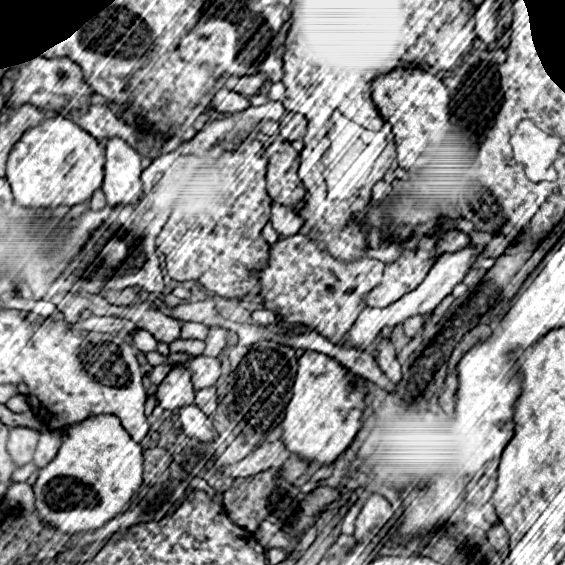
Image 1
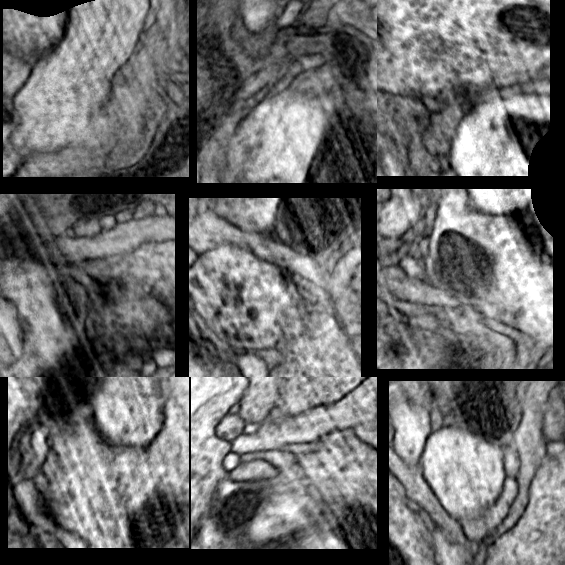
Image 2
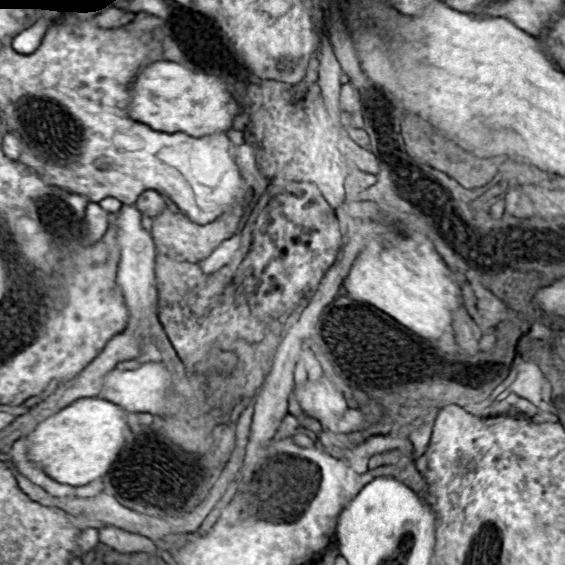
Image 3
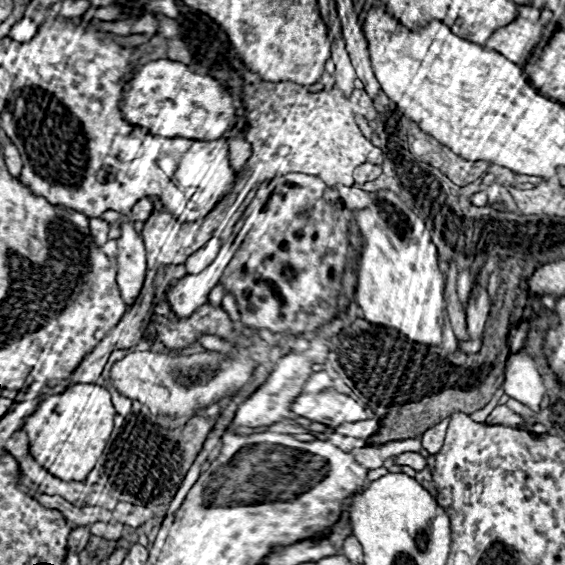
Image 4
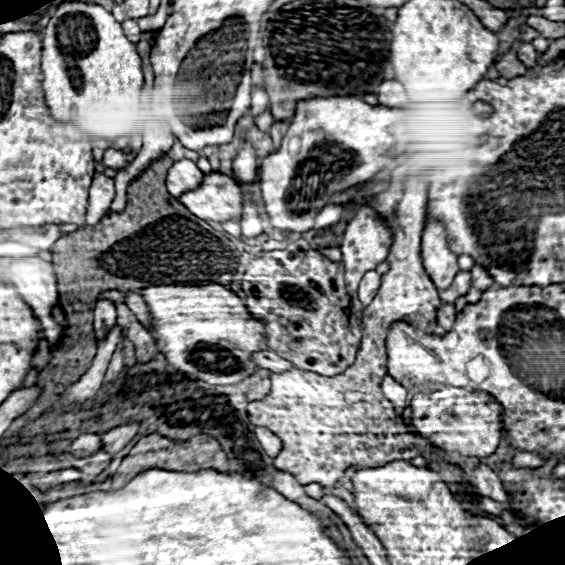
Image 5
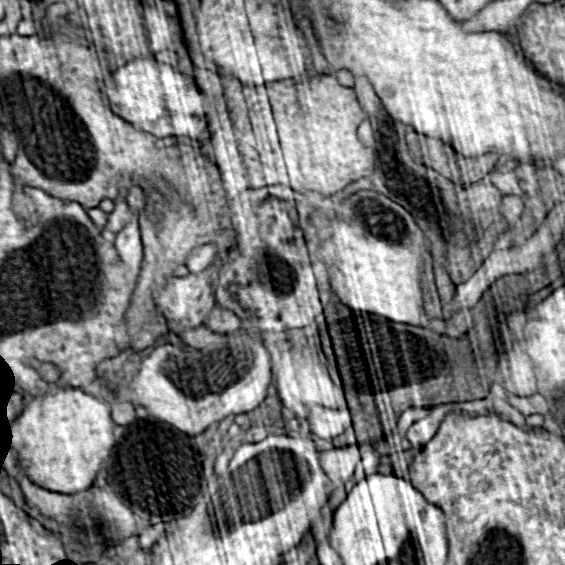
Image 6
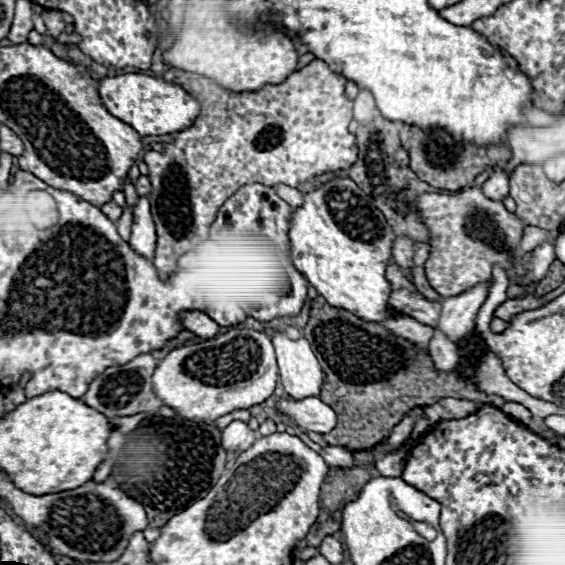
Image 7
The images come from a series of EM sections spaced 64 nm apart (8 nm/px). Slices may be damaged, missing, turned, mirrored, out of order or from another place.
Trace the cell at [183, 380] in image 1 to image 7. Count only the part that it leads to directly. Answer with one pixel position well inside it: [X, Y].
[300, 373]

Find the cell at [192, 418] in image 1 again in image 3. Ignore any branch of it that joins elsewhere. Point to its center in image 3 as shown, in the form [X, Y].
[355, 420]

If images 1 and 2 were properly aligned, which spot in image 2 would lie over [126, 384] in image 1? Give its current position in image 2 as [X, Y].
[448, 234]

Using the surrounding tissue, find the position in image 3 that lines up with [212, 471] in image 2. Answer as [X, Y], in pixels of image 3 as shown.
[100, 187]

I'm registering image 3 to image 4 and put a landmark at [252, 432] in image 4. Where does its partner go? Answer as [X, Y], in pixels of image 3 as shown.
[266, 438]

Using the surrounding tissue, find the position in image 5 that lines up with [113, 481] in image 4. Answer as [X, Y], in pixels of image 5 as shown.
[362, 10]

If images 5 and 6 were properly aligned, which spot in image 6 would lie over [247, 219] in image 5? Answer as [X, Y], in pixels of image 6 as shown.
[291, 370]

